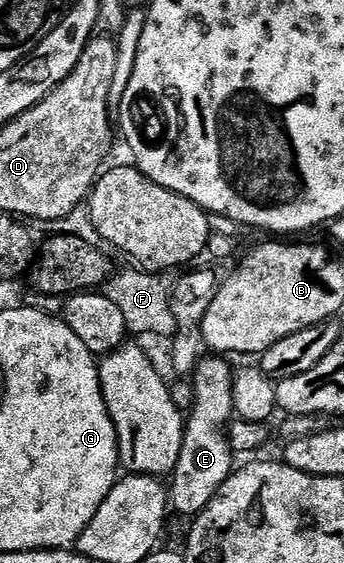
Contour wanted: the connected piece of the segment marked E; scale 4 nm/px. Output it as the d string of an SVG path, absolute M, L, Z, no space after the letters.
M208 362L202 363L196 371L194 406L185 418L183 443L177 464L173 467L175 483L169 486L169 506L179 514L198 516L214 500L225 480L232 474L233 453L227 441L228 425L234 413L232 379L211 378L215 368Z

